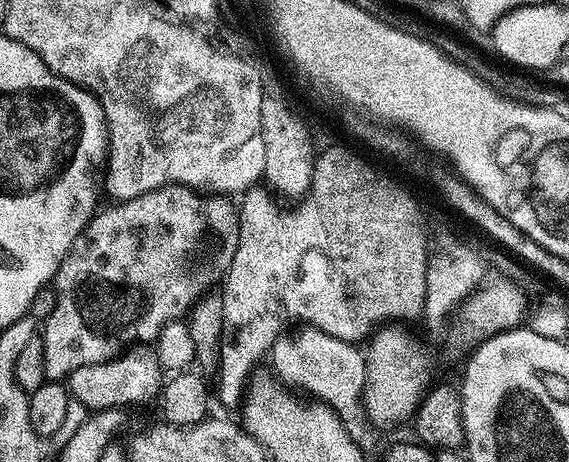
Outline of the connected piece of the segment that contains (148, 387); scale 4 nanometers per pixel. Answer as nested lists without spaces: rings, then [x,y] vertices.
[[[147,343],[135,345],[127,349],[126,354],[121,354],[114,360],[107,360],[101,364],[91,364],[82,366],[78,370],[68,372],[66,378],[66,387],[73,399],[84,404],[85,409],[99,410],[101,408],[119,408],[127,409],[127,404],[138,404],[142,400],[148,400],[157,395],[162,388],[162,369],[159,362],[156,361],[156,349]]]

